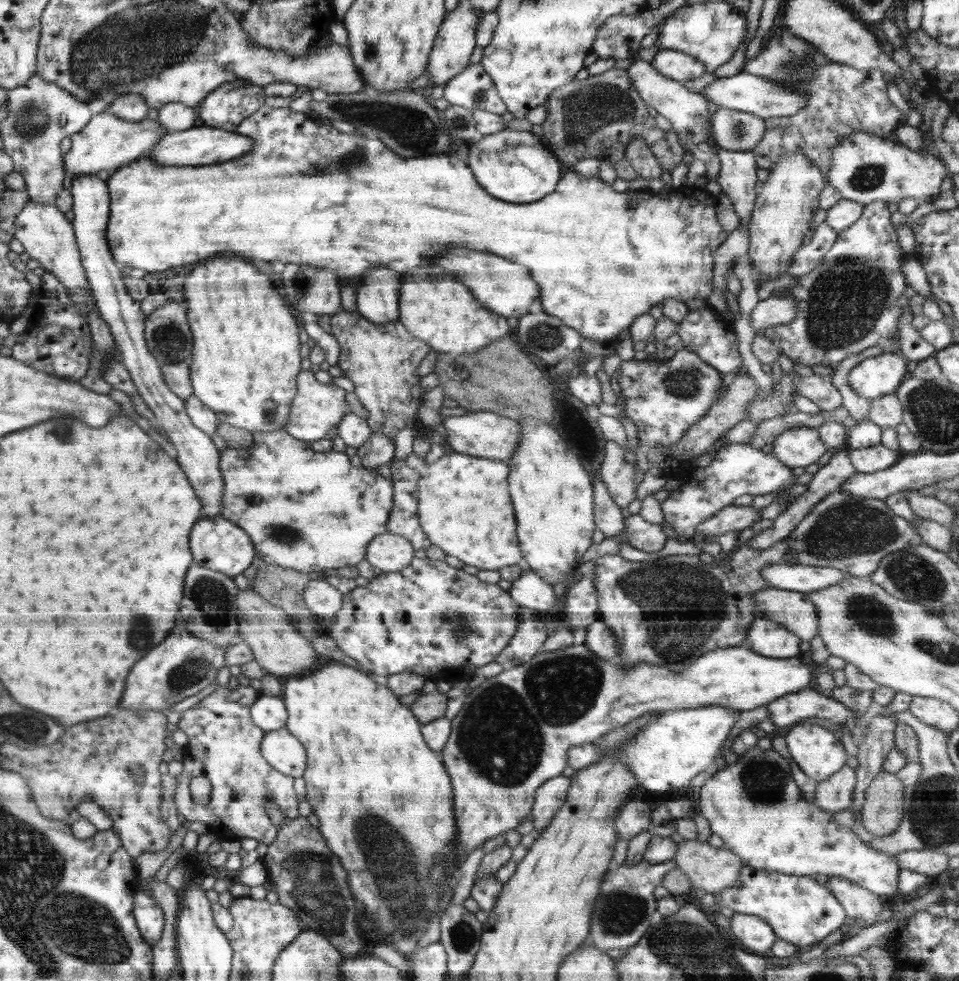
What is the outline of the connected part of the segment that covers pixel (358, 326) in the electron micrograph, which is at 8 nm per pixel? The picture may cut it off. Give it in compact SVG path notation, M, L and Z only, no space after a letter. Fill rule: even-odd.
M343 308L327 320L330 320L332 334L339 343L337 365L354 383L354 392L368 411L369 427L394 442L396 433L408 424L408 418L417 417L424 402L427 390L422 388L421 377L415 373L433 348L410 334L400 321L378 324L368 321L359 312L347 312Z

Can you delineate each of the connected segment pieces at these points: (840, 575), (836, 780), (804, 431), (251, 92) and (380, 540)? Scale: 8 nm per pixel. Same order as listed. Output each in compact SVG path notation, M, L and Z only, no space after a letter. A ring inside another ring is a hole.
M774 564L761 570L763 579L775 589L812 592L847 579L848 573L838 568L820 568L800 564Z
M845 765L841 770L817 784L815 804L833 813L848 810L856 787L855 769Z
M794 428L779 434L772 442L773 452L791 469L810 466L828 456L830 451L816 428Z
M236 80L221 84L200 103L199 124L235 132L238 125L254 114L266 100L262 86Z
M388 531L369 543L366 560L383 572L398 572L414 560L414 551L407 538Z

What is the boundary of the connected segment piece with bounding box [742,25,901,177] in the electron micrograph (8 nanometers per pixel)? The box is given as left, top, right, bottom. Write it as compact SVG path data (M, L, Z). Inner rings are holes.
M782 26L774 28L771 32L770 40L766 42L764 50L760 50L753 59L748 59L743 66L743 71L749 74L764 78L775 78L777 82L786 86L796 86L800 89L806 89L809 99L805 105L792 116L780 116L771 119L765 119L766 132L751 150L755 156L757 168L772 168L786 152L800 151L807 156L814 166L817 166L822 176L827 176L832 166L832 150L837 144L840 144L845 138L856 130L863 130L870 134L875 134L878 138L885 138L897 142L894 136L896 124L901 118L901 112L890 101L886 94L888 79L877 70L864 71L854 68L852 65L839 63L830 60L824 56L818 48L810 46L808 42L794 36L789 29Z

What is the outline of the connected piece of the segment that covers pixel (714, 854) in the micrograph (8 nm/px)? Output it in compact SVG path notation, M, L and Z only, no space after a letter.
M684 841L677 844L677 851L674 856L677 868L682 870L690 879L693 890L701 889L716 895L722 893L726 888L732 888L738 884L740 873L743 867L743 860L728 848L716 848L707 842Z

